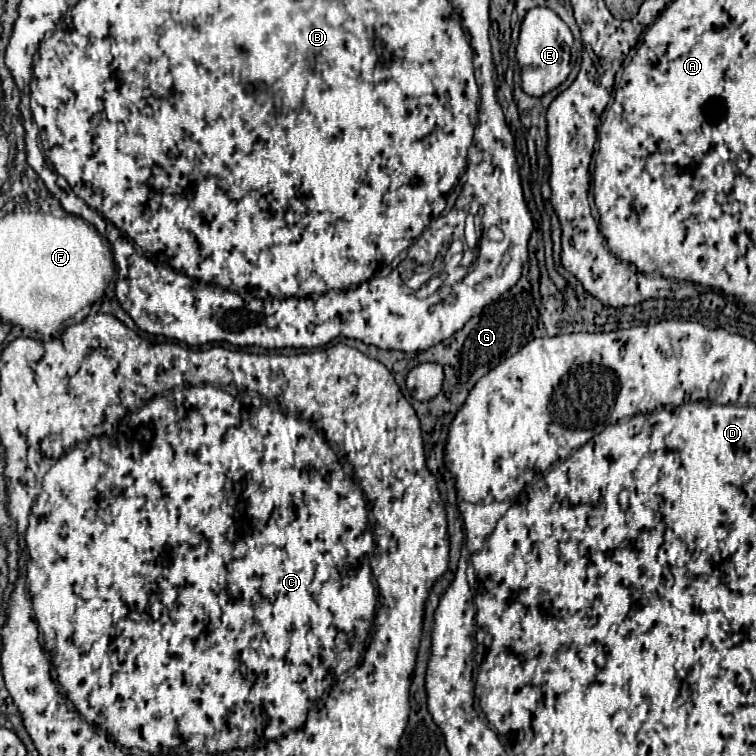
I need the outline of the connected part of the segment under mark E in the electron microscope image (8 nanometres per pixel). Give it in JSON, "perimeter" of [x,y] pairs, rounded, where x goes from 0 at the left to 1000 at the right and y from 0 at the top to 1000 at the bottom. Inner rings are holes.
{"perimeter":[[[704,11],[696,16],[688,37],[688,58],[683,63],[683,79],[688,74],[690,93],[690,119],[698,127],[720,127],[735,114],[741,114],[754,98],[754,63],[757,42],[754,37],[730,16],[728,11]]]}

